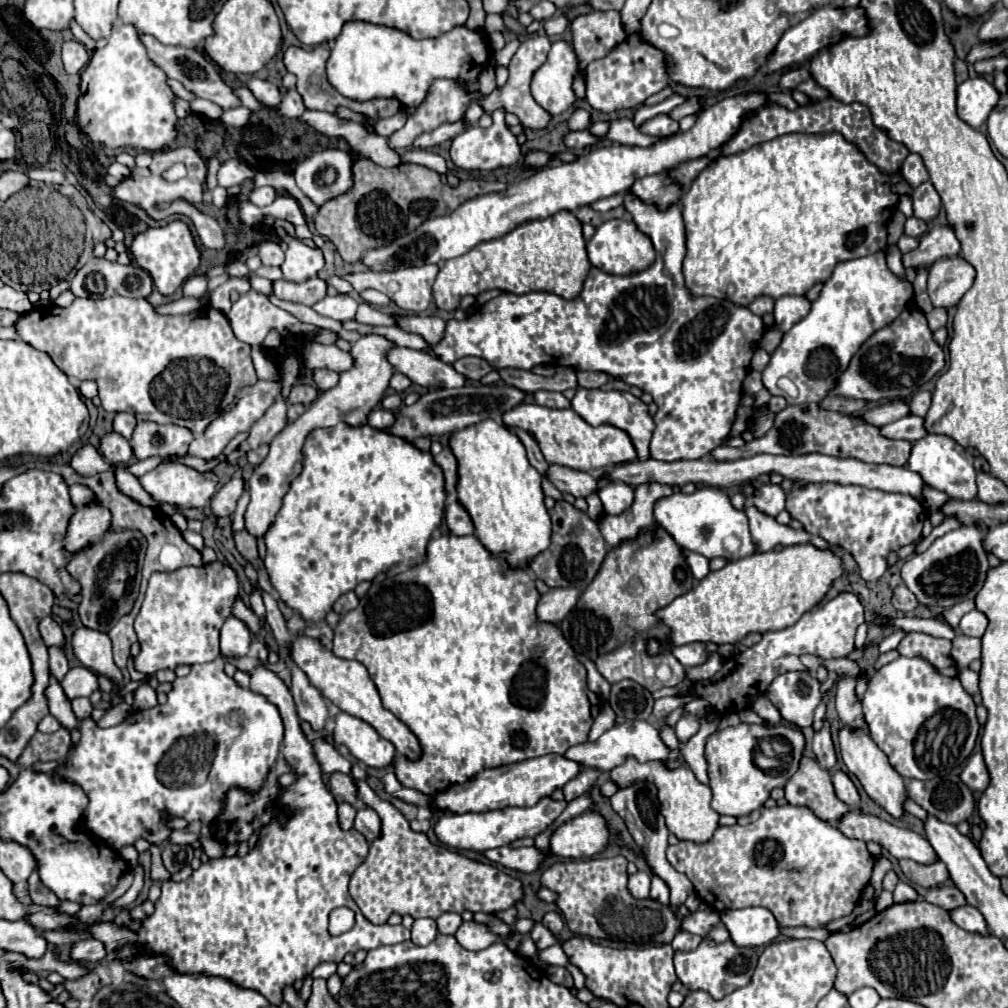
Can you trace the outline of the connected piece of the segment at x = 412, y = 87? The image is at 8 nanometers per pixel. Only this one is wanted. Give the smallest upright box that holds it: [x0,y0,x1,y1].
[328,22,490,106]

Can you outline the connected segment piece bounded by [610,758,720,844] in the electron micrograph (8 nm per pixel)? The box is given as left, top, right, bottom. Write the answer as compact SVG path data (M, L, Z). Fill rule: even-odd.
M628 758L628 762L624 762L624 766L618 766L616 770L610 770L610 778L618 784L618 786L628 786L632 782L642 782L642 772L652 772L652 778L658 786L658 794L660 794L660 804L662 804L662 816L666 818L666 826L668 830L678 838L678 840L690 840L694 844L706 844L712 840L714 832L720 826L720 814L712 810L710 800L712 800L712 790L710 786L698 782L698 778L694 776L694 772L690 768L680 766L678 770L670 772L666 770L666 766L656 766L656 762L632 762L632 758Z

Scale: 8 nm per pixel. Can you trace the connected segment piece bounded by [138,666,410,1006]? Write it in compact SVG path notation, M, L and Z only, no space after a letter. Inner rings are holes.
M262 666L254 668L250 672L250 678L250 690L264 694L270 702L278 706L286 728L284 754L288 762L296 768L296 772L304 774L302 780L292 784L292 794L288 794L288 802L292 802L296 818L288 826L268 826L268 830L264 830L264 834L258 838L254 850L248 852L244 858L224 856L208 860L182 882L176 882L172 878L162 882L162 896L156 902L154 914L142 922L142 928L138 930L138 942L146 944L152 952L166 954L170 964L176 966L180 972L190 972L198 978L228 980L238 988L262 994L268 1002L278 1006L282 1002L282 988L286 984L292 984L296 978L304 978L320 962L340 962L348 952L372 950L384 944L410 940L410 930L404 926L372 924L350 896L350 874L352 870L356 870L356 866L360 866L360 862L364 862L370 844L354 828L348 832L340 830L336 820L336 800L320 778L320 766L316 762L310 742L300 730L300 718L296 714L296 706L286 684L274 672ZM338 906L346 906L356 912L356 926L342 936L332 936L328 932L328 918L330 912Z

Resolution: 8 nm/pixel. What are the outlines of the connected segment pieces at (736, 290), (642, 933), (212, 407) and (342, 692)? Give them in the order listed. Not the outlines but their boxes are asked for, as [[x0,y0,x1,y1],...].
[[682,132,902,306],[541,858,680,946],[16,296,258,436],[292,632,422,760]]

